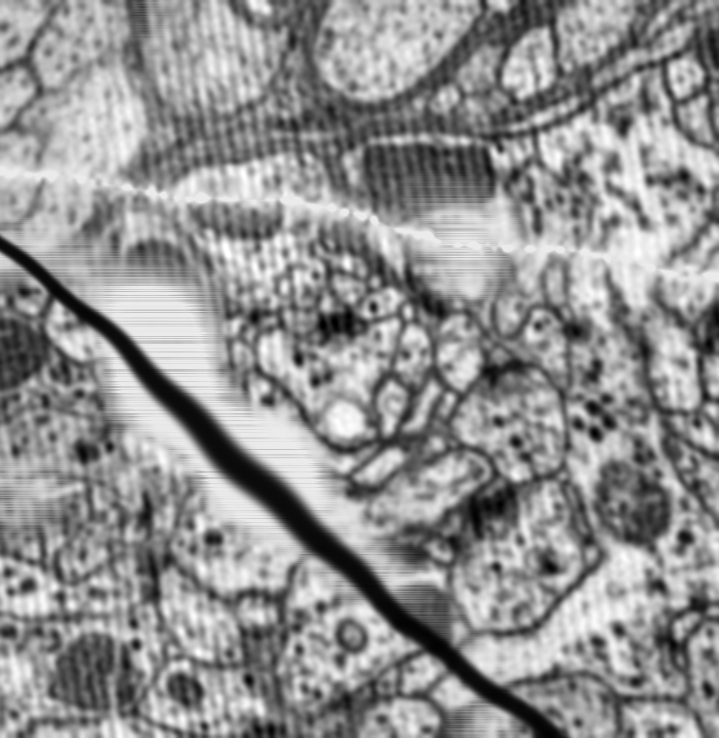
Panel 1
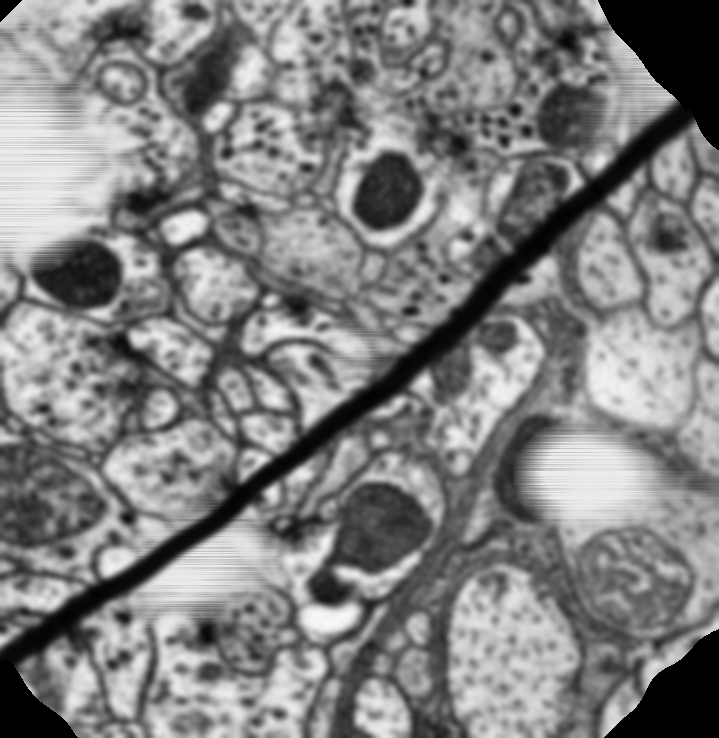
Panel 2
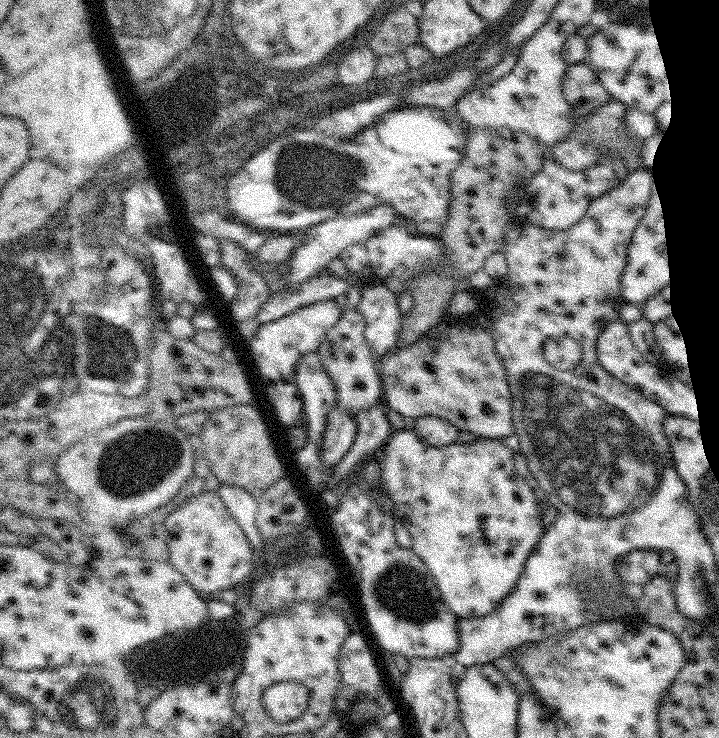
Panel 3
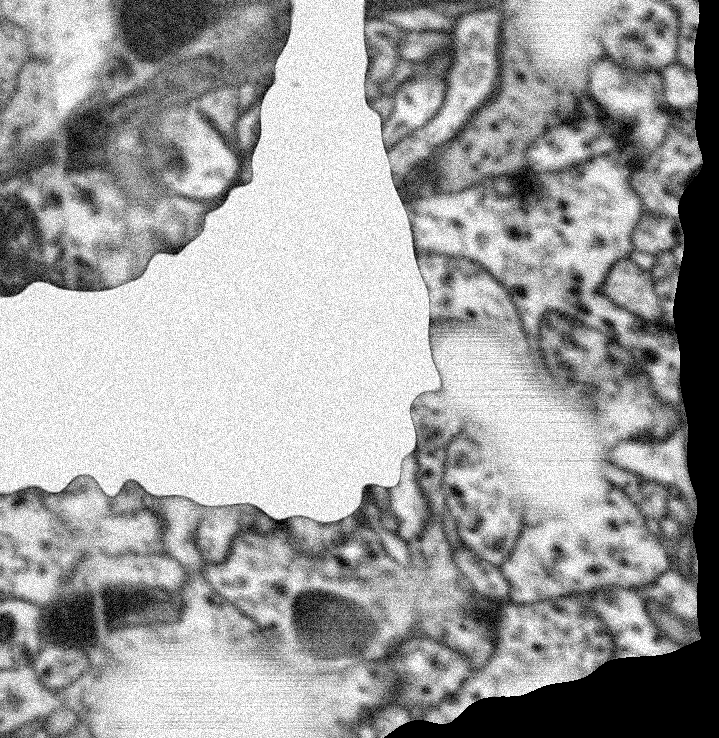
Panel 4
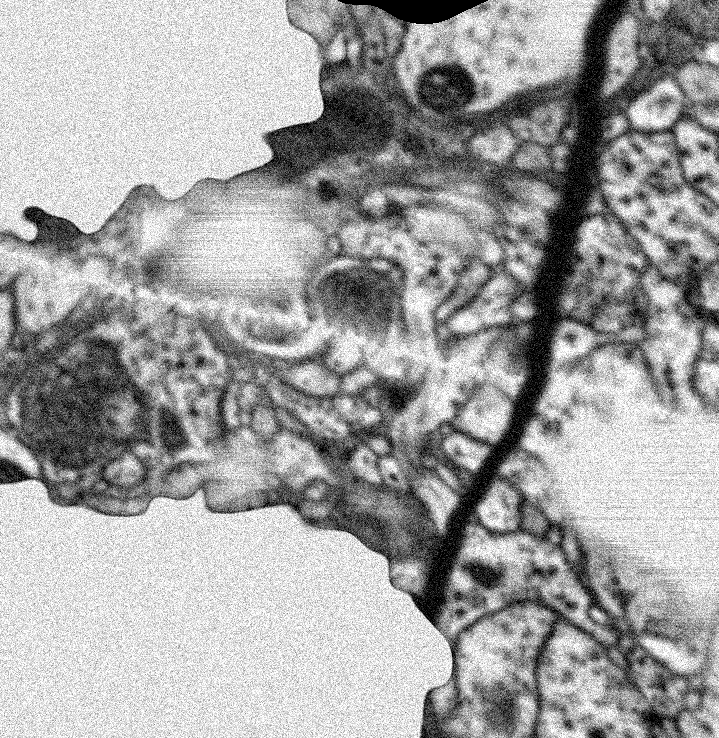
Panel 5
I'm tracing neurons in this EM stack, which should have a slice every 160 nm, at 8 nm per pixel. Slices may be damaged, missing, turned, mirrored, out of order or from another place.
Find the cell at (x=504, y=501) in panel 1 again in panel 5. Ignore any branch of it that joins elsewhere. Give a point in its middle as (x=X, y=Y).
(x=498, y=670)

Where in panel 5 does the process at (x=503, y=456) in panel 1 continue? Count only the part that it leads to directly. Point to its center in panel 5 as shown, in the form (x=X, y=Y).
(x=527, y=471)

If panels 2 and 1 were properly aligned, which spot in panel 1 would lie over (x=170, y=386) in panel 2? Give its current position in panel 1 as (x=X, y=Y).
(x=447, y=478)

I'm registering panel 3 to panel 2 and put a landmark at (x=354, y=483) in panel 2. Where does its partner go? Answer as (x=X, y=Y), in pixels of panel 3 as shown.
(x=319, y=218)

